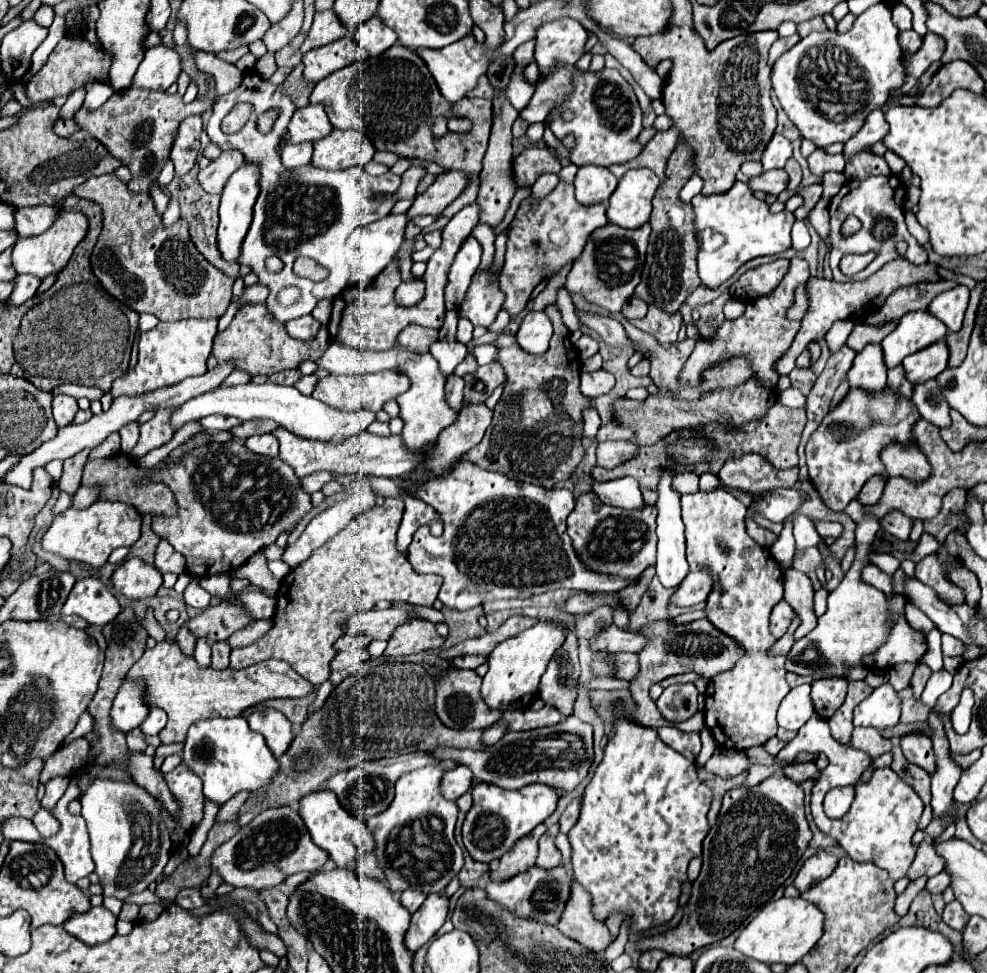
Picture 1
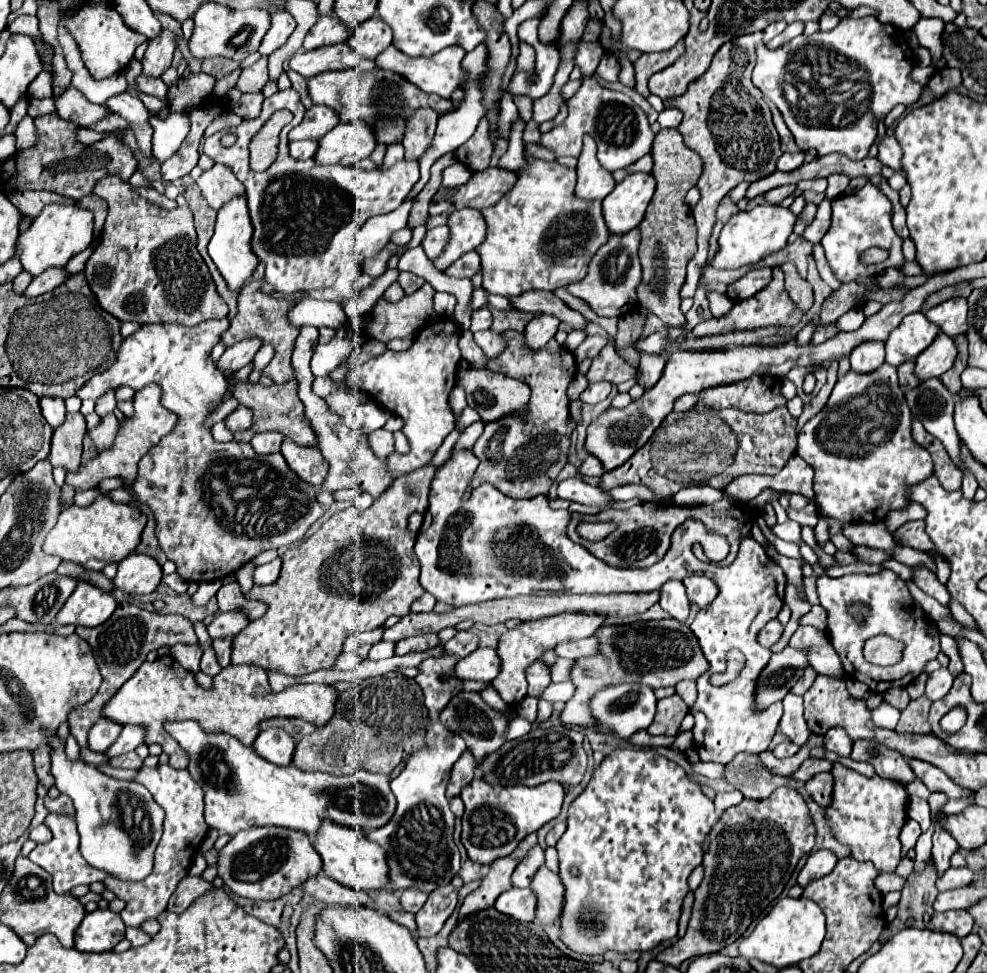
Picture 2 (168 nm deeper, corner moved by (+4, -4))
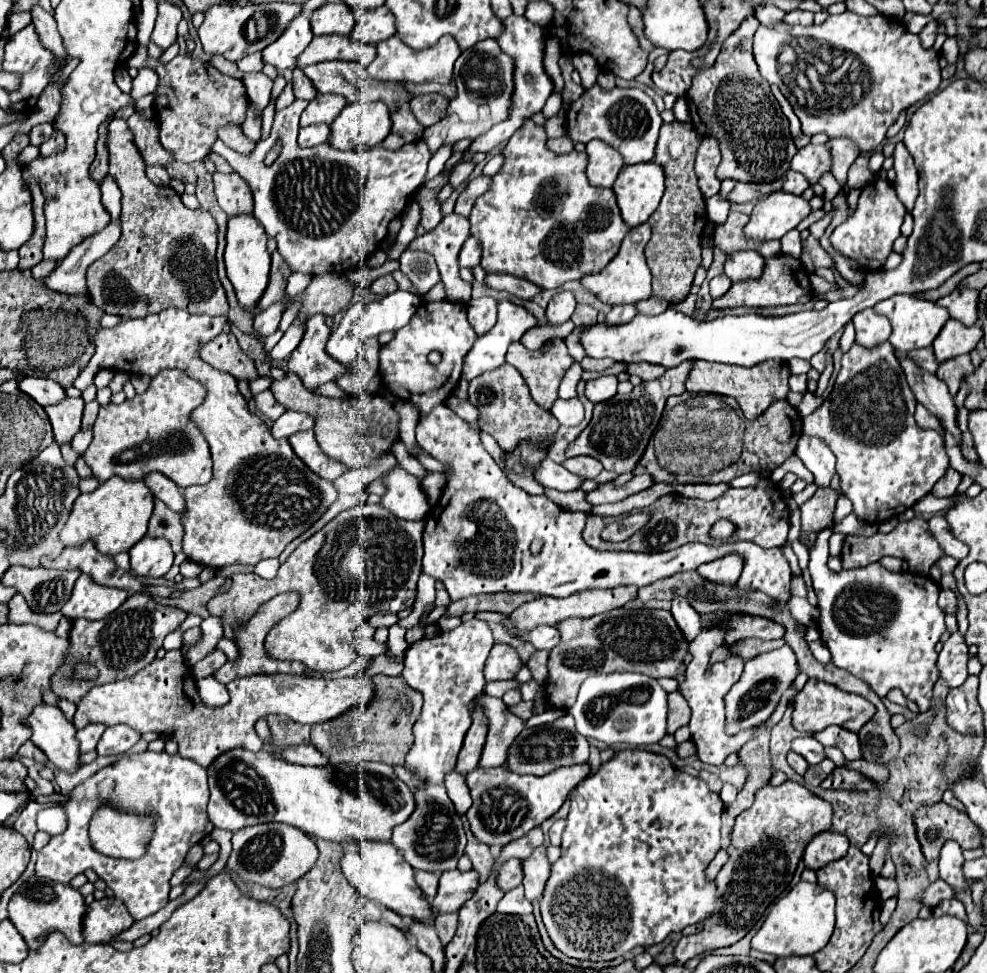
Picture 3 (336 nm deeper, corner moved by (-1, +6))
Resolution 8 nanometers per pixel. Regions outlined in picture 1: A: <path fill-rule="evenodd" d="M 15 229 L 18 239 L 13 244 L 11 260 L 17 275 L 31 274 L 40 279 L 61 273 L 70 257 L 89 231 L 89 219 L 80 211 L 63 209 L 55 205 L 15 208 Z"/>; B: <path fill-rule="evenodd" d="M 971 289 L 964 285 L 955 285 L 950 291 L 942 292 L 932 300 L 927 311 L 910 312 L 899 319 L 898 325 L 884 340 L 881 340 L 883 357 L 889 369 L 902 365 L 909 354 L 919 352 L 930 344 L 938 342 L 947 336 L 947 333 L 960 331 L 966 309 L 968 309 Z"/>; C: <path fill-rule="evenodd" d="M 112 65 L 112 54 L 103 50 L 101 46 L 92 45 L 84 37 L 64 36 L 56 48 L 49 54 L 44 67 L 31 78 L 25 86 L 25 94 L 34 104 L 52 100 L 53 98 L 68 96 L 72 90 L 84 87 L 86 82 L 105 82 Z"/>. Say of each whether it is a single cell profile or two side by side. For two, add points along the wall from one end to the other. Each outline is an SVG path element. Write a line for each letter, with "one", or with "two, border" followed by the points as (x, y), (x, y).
A: two, border (60, 207), (53, 221), (41, 233), (19, 237)
B: two, border (927, 311), (937, 317), (948, 331)
C: one

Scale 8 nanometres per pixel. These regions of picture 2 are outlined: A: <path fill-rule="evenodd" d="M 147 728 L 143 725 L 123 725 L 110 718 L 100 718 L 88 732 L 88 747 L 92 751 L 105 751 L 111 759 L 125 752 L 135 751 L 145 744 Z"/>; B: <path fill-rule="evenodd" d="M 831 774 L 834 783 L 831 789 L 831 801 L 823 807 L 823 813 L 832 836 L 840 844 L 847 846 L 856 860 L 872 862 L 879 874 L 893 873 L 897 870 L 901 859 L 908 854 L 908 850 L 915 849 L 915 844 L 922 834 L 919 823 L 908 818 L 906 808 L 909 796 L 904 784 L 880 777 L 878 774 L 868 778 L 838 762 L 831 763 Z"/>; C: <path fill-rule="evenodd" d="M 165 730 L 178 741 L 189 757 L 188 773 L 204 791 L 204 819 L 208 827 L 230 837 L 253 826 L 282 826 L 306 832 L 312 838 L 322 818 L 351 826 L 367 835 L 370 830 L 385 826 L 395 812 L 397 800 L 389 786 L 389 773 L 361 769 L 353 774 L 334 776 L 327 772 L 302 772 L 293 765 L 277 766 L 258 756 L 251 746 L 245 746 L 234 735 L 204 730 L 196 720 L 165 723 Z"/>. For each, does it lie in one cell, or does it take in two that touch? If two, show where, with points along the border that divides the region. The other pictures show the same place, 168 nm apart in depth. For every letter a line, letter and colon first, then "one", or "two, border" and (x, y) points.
A: two, border (125, 725), (113, 743), (104, 750)
B: two, border (908, 818), (899, 832), (899, 840), (902, 846), (899, 856), (901, 858)
C: one

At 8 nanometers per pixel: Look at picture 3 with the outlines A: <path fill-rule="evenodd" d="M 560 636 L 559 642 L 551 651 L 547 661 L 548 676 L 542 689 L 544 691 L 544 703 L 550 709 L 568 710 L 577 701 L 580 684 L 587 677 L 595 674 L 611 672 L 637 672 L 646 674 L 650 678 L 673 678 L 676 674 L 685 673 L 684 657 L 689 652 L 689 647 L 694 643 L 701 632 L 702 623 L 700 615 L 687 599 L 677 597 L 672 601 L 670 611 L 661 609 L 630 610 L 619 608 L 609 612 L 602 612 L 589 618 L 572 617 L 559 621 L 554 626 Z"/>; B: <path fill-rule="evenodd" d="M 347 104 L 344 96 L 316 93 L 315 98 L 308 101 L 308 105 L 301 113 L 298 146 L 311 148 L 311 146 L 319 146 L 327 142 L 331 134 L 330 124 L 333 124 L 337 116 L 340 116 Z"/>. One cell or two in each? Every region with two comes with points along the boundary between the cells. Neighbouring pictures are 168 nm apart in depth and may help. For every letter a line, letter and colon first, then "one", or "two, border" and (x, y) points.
A: two, border (670, 610), (674, 622), (682, 633), (682, 637), (689, 645)
B: two, border (329, 125), (320, 122), (301, 127)

